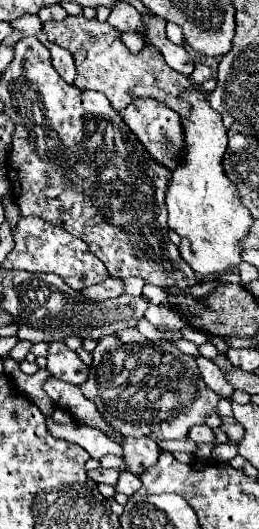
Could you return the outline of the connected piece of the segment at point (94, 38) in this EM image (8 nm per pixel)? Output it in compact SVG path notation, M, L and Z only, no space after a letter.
M67 16L61 22L45 22L43 32L53 44L73 54L79 72L75 86L81 90L103 92L109 98L113 110L117 112L123 110L133 98L147 96L147 98L155 98L157 102L165 104L171 110L177 110L181 118L187 118L191 108L189 104L185 104L185 100L181 100L181 92L187 92L189 88L197 88L197 92L201 92L205 100L209 98L209 92L205 92L203 86L195 84L189 76L183 76L173 68L169 68L155 46L143 46L143 50L137 52L137 56L131 54L131 50L121 42L121 32L117 32L107 22L87 20L85 16Z

